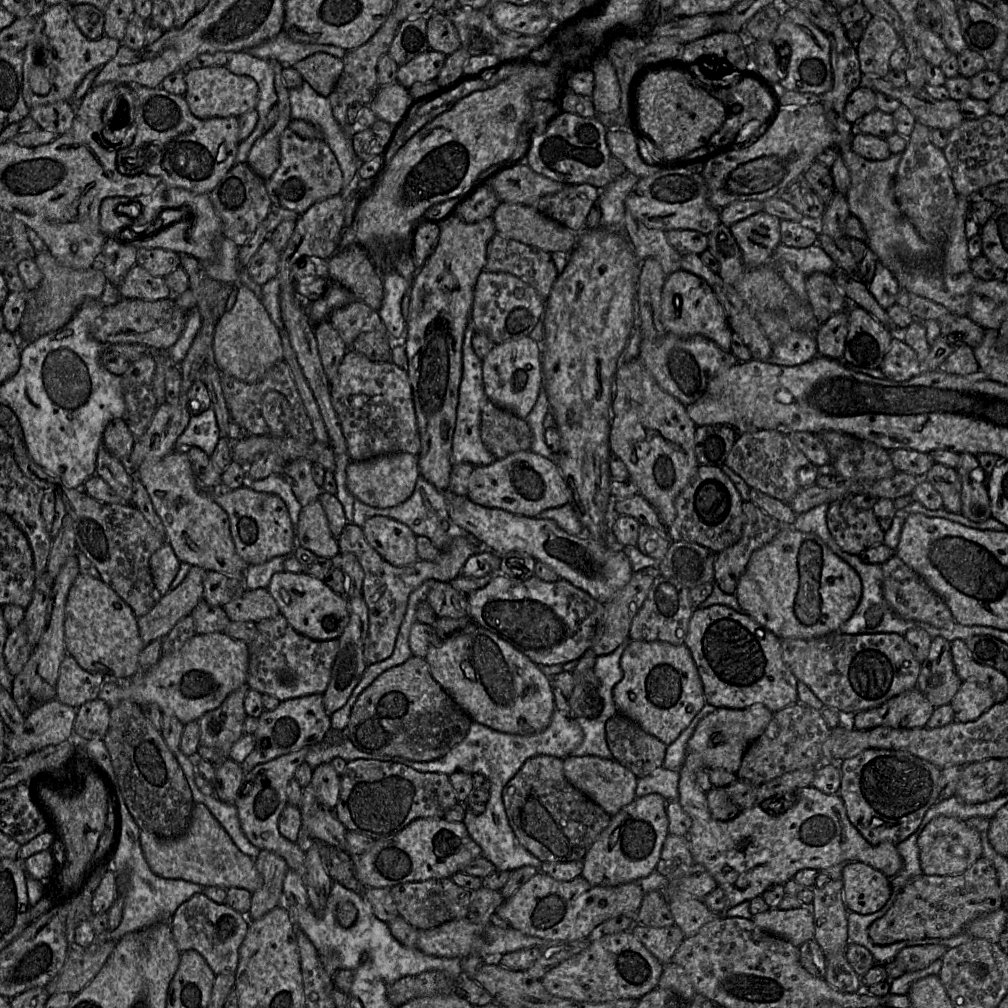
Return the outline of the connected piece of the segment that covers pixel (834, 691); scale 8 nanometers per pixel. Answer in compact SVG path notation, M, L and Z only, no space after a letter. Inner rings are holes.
M840 631L831 634L813 638L813 639L794 639L786 638L781 640L782 659L798 681L807 685L815 696L823 703L824 706L832 707L838 711L846 713L856 713L865 711L882 705L892 697L902 692L917 688L917 680L921 668L921 663L913 655L910 645L903 635L898 633L867 633L867 634L843 634Z

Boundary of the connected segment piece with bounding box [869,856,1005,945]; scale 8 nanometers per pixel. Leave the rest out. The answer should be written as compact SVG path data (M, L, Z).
M983 856L959 874L919 875L902 888L891 908L869 927L869 937L877 945L903 940L950 938L962 933L973 920L1004 906L995 867Z

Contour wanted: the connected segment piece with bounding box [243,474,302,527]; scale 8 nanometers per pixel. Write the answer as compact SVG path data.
M271 474L259 480L246 478L243 485L257 492L272 493L281 497L287 505L291 521L296 527L302 506L295 497L291 486L284 480L282 475Z

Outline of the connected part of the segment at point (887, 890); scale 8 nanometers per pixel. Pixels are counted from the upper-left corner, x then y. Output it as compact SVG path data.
M863 862L846 863L842 879L843 899L849 912L872 914L891 896L891 878Z

